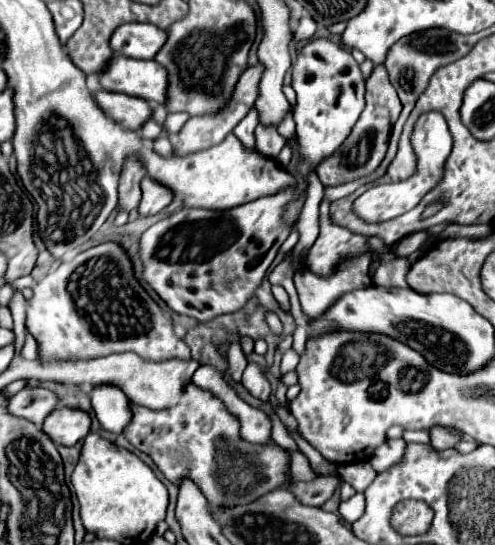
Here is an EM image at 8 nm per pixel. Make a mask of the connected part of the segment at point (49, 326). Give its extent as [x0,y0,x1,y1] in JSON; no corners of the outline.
[27,242,189,360]

